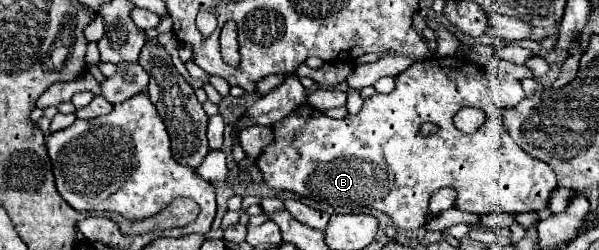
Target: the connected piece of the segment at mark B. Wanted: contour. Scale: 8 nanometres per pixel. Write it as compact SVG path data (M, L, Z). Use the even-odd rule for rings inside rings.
M433 57L413 63L399 73L395 89L387 95L375 93L365 99L363 109L357 115L345 119L331 119L311 105L299 105L291 115L273 125L273 141L257 157L257 169L263 181L273 191L291 191L299 197L313 199L331 207L369 207L385 211L393 223L401 229L419 229L425 225L429 199L435 191L451 187L457 191L457 207L471 207L467 213L529 213L549 207L549 197L557 187L555 173L547 163L527 155L503 127L503 119L491 103L491 91L485 85L481 69L461 57ZM461 107L477 107L485 111L485 123L471 135L459 131L453 125L453 115ZM421 123L439 125L439 133L433 137L421 137Z

